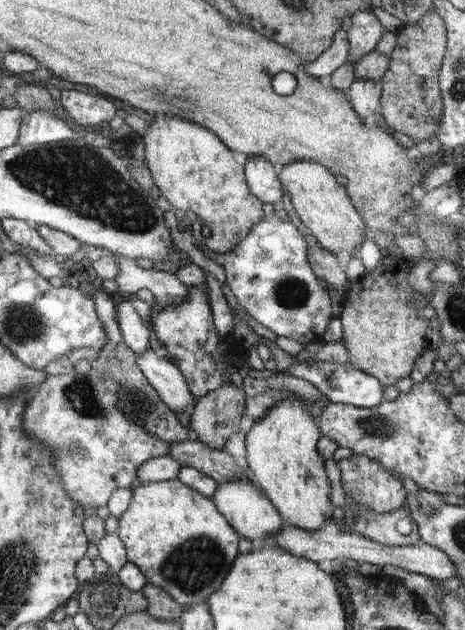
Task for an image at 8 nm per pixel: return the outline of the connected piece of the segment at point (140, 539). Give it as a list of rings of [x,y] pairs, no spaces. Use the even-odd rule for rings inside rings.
[[[177,478],[162,482],[146,482],[132,488],[132,498],[126,512],[119,516],[117,535],[124,543],[127,560],[134,563],[147,578],[148,583],[164,588],[180,605],[198,605],[226,578],[234,558],[238,556],[238,534],[228,524],[218,507],[208,496],[186,486]]]

